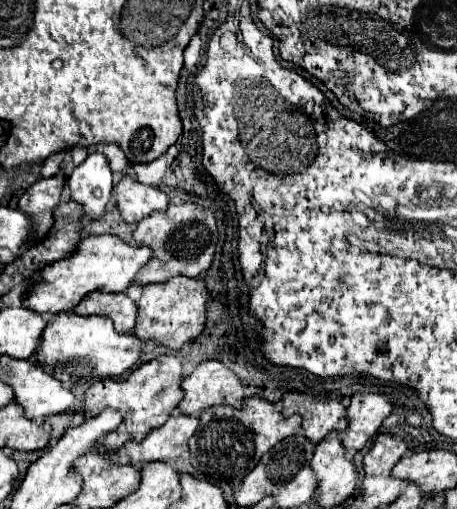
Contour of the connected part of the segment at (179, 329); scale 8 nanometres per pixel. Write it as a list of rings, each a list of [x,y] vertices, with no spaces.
[[[178,274],[160,284],[146,284],[138,302],[138,324],[134,332],[144,340],[158,340],[168,348],[180,348],[184,342],[194,340],[204,330],[208,300],[210,292],[202,276],[190,278]]]

